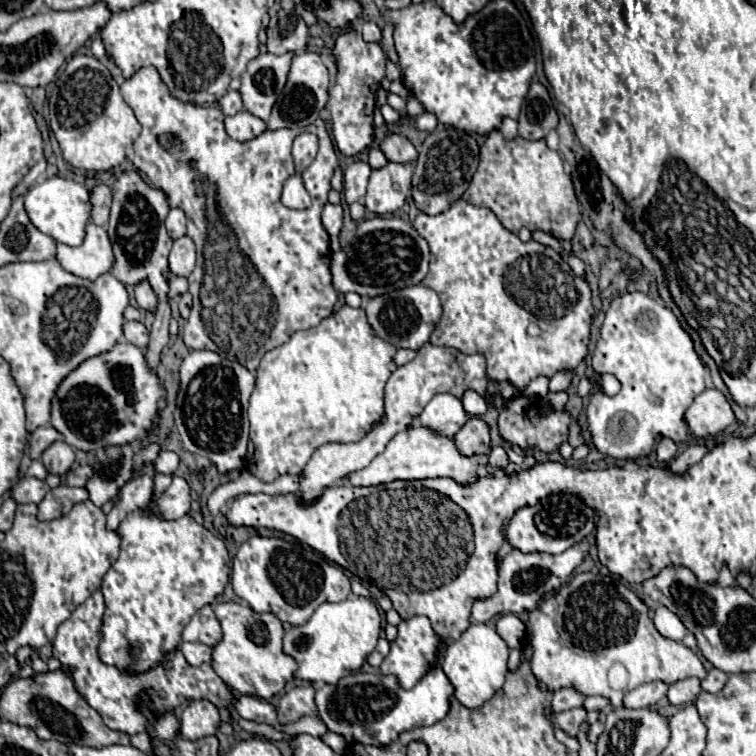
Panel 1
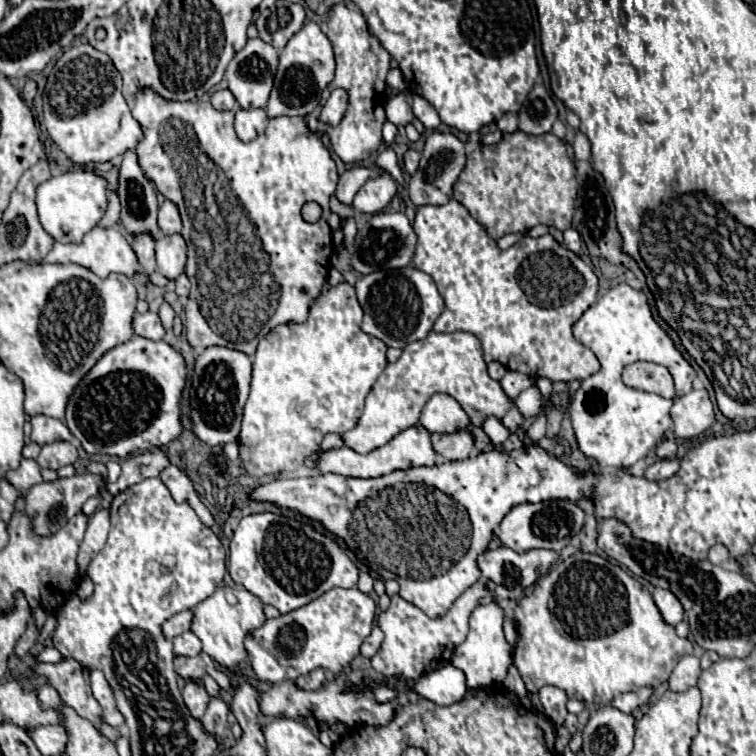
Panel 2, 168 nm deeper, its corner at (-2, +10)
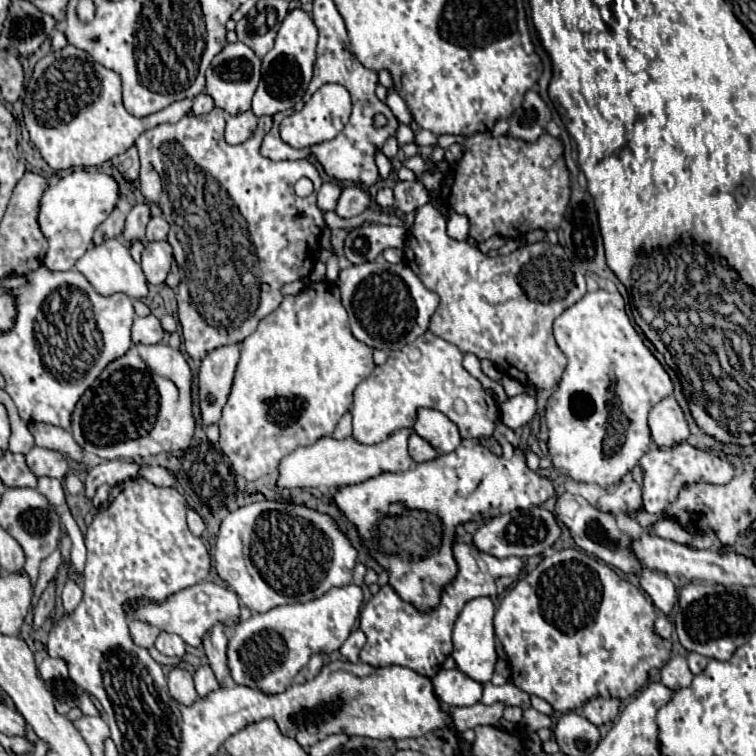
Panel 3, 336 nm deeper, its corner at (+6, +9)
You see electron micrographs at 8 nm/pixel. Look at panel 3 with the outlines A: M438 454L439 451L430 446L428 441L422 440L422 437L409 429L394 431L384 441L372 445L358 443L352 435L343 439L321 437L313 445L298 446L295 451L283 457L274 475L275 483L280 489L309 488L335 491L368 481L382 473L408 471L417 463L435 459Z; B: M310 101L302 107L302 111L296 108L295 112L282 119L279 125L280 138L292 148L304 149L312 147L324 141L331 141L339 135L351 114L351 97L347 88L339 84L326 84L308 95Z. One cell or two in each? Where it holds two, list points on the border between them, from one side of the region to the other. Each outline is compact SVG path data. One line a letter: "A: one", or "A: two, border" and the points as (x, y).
A: two, border (412, 431), (408, 435), (406, 447), (410, 459), (415, 463)
B: one

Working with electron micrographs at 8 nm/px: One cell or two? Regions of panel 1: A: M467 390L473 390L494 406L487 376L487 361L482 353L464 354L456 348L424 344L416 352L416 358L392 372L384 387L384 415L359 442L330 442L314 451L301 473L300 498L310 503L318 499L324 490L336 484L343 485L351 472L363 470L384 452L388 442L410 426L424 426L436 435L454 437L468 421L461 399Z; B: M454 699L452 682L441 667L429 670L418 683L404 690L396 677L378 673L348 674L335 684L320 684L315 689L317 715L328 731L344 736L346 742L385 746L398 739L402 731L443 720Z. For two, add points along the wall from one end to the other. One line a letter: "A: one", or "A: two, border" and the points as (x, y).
A: two, border (460, 399), (451, 393), (437, 393), (421, 409), (417, 424)
B: one

